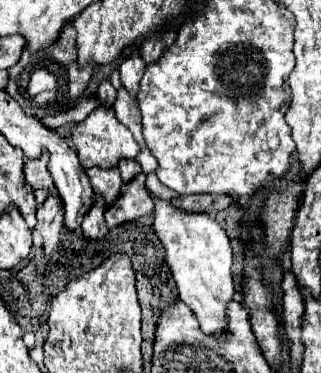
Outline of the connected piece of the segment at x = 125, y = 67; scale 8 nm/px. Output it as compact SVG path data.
M132 51L130 57L126 57L122 63L120 63L120 79L122 79L122 85L128 89L128 93L136 95L138 93L138 83L140 83L140 77L144 73L144 59L140 55L140 51Z

